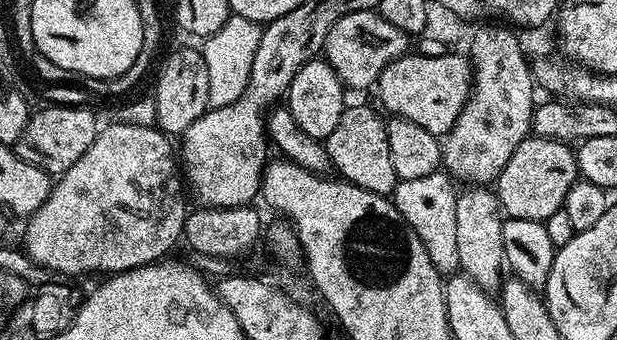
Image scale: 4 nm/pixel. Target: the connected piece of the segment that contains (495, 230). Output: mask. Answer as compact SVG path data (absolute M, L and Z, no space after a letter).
M466 187L456 196L456 255L458 269L471 277L482 289L497 290L503 280L504 231L502 223L504 214L498 204L498 195L490 187Z

